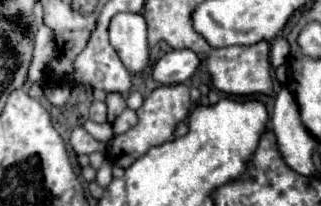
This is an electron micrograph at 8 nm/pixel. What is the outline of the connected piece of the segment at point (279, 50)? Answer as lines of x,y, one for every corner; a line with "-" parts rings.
276,38
272,42
272,46
270,46
270,62
272,62
274,70
286,62
288,52
290,52
290,48
288,48
288,42
284,38

